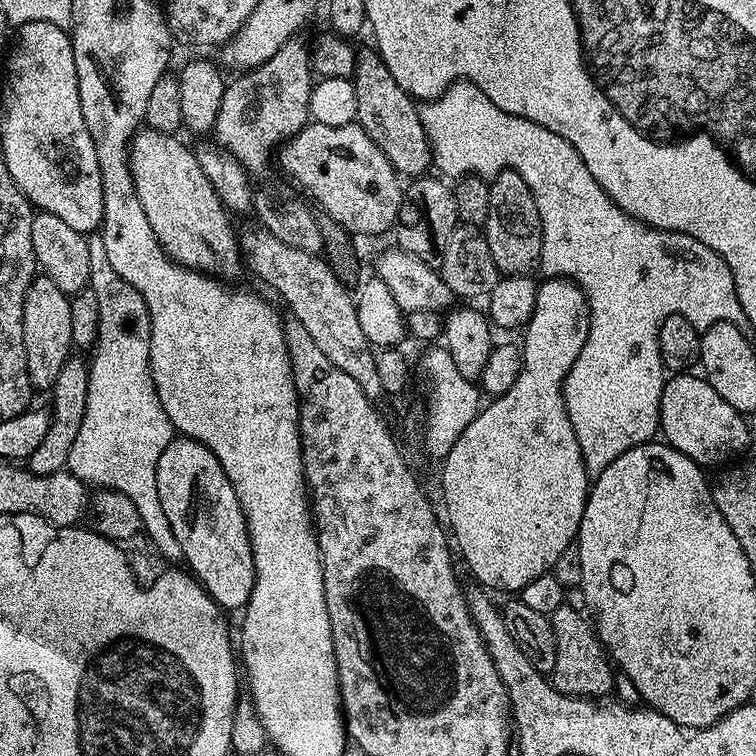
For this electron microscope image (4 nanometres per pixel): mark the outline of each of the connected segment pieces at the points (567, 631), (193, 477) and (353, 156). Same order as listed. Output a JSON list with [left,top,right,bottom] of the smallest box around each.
[[550,602,614,698],[158,438,254,609],[278,122,406,237]]

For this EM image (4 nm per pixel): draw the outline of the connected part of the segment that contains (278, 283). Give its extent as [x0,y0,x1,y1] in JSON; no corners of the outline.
[238,223,385,402]

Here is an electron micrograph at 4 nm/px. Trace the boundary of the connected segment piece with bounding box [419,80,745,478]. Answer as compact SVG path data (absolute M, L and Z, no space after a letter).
M458 80L455 84L449 84L446 91L438 99L421 103L419 110L420 121L426 130L428 141L432 147L434 168L441 177L459 178L473 175L493 178L504 168L517 171L522 176L523 181L533 192L537 202L538 214L541 216L544 245L541 247L539 271L544 271L543 275L548 278L573 280L582 289L584 297L588 300L586 342L582 346L582 354L578 354L578 358L574 358L574 366L570 366L570 370L564 379L564 401L566 402L566 410L570 414L570 426L574 426L574 434L578 438L578 446L582 450L582 462L586 466L586 474L590 478L600 476L602 470L606 470L606 466L610 466L610 462L614 462L614 458L626 454L626 450L630 450L634 446L649 443L655 437L652 435L657 435L660 427L660 399L662 398L662 390L666 379L666 369L660 357L660 343L658 342L662 322L666 322L668 316L681 316L701 330L714 326L718 322L730 322L739 325L745 323L744 311L738 302L738 294L734 286L734 278L730 274L730 266L726 266L726 262L722 262L722 258L717 252L710 250L710 246L706 246L681 232L667 232L661 228L651 228L650 225L643 224L640 220L635 220L630 214L623 212L608 197L606 190L598 184L594 174L590 174L590 170L586 170L586 162L582 162L578 150L574 150L574 146L570 146L570 142L566 142L566 138L554 134L554 130L546 130L546 126L538 126L538 122L530 122L521 116L506 114L506 110L494 106L494 102L490 102L490 98L486 98L486 94L482 94L482 90L478 90L478 86L474 86L470 81Z

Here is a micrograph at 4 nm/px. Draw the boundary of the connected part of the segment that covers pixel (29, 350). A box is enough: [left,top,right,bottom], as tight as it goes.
[22,274,74,390]

